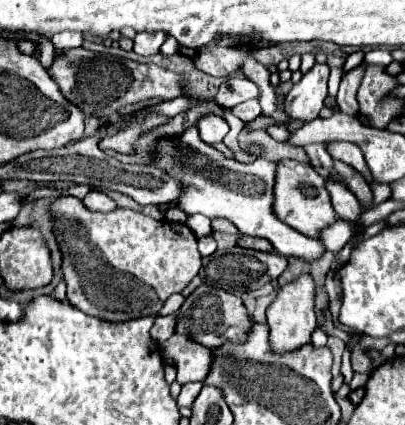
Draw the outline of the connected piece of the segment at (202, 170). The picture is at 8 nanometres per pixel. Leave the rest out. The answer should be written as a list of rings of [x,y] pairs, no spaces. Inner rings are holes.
[[[189,126],[183,136],[175,138],[159,138],[155,142],[155,154],[151,166],[165,168],[171,176],[181,180],[181,196],[177,198],[177,208],[185,214],[203,214],[209,218],[227,218],[233,222],[241,234],[267,238],[275,252],[281,256],[299,256],[305,260],[317,260],[325,248],[317,238],[309,238],[285,222],[277,220],[273,214],[273,180],[275,180],[275,162],[257,158],[251,164],[237,162],[235,158],[227,158],[217,148],[205,144],[197,128]]]

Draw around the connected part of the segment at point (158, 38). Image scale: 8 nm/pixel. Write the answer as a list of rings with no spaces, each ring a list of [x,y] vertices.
[[[141,32],[135,36],[133,42],[135,42],[133,52],[137,52],[139,56],[155,56],[155,54],[159,54],[159,50],[165,42],[165,34],[163,32],[155,32],[155,34]]]

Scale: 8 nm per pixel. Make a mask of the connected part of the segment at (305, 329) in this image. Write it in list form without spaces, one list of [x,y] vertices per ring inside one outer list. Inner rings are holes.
[[[301,274],[297,280],[281,286],[277,290],[277,298],[267,308],[267,324],[269,324],[269,330],[271,330],[271,334],[269,334],[271,348],[277,354],[297,350],[311,340],[311,332],[317,326],[317,318],[315,318],[315,282],[313,282],[311,274]]]

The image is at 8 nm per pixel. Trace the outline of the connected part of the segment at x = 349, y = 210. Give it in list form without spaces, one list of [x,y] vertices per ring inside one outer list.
[[[327,180],[325,188],[331,194],[331,202],[333,202],[335,212],[345,220],[357,222],[357,218],[361,214],[361,206],[359,206],[357,196],[349,190],[349,186],[345,182],[339,182],[339,180]]]

